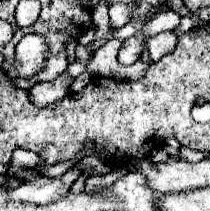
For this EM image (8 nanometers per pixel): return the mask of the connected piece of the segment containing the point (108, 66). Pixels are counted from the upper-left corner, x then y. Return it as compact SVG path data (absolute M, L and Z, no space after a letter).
M112 38L108 40L106 44L102 44L96 54L92 56L90 64L88 64L88 72L92 76L112 76L112 78L118 78L118 80L130 80L130 78L138 78L142 76L146 64L138 62L138 64L132 64L132 66L120 66L118 60L116 60L116 54L120 50L124 40L118 40L118 38Z

